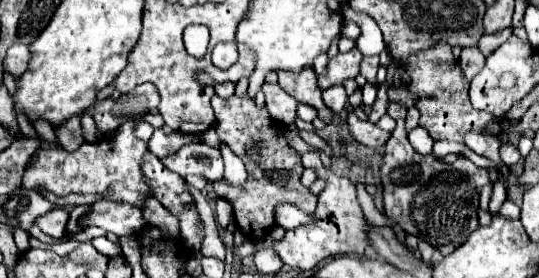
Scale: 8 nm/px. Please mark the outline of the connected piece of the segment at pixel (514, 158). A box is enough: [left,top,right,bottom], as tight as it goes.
[499,144,521,166]

